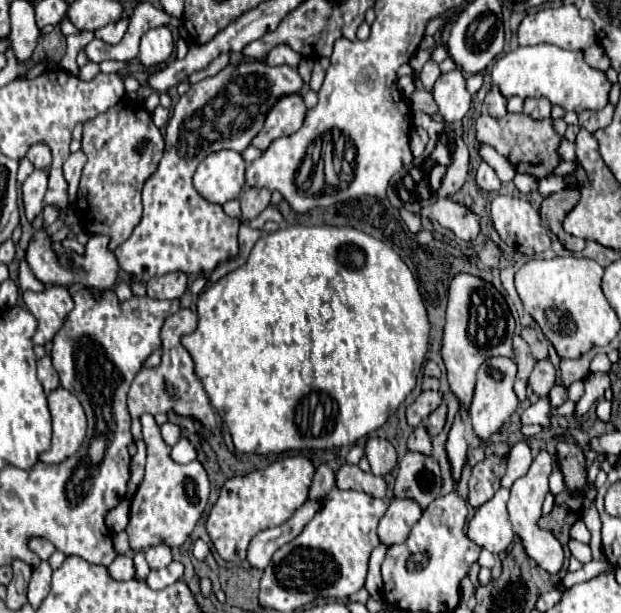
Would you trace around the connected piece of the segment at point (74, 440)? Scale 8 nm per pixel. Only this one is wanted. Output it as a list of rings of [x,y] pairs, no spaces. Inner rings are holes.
[[[63,387],[51,391],[47,399],[53,417],[53,439],[51,449],[39,459],[45,463],[61,463],[81,447],[87,431],[87,417],[79,399]]]

